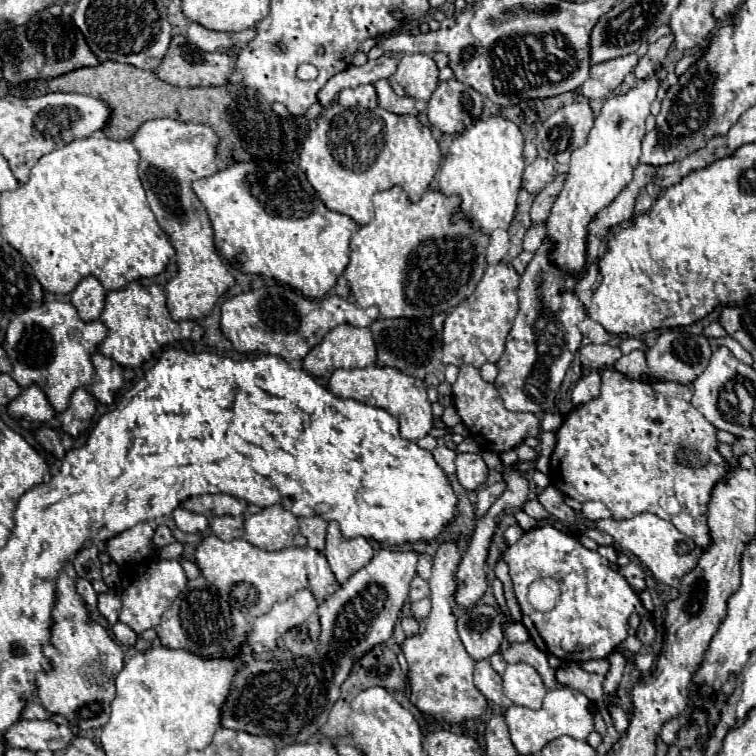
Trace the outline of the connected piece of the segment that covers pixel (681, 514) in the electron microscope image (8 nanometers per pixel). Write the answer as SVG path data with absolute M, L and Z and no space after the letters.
M604 368L600 376L600 396L570 410L556 432L556 448L550 456L550 484L578 502L604 502L616 520L652 512L672 522L682 534L690 536L702 550L706 550L712 544L708 530L712 488L728 474L726 460L718 452L718 430L690 404L692 388L688 384L658 378L630 380L616 368Z

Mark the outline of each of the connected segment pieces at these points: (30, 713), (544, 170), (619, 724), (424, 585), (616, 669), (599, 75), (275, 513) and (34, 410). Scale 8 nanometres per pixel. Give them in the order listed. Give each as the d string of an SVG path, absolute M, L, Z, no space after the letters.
M30 700L30 702L26 704L24 714L22 714L22 718L26 718L26 720L32 720L32 718L38 718L38 720L50 720L52 716L54 716L54 714L48 712L42 704L34 704L34 700Z
M536 158L530 166L526 166L524 170L524 178L522 178L522 186L532 192L538 194L538 190L542 190L546 184L550 184L556 178L556 166L554 162L546 160L546 158Z
M610 706L610 716L612 716L614 728L618 730L618 734L624 734L628 730L628 716L616 706Z
M416 576L410 584L410 602L416 602L416 600L422 600L422 598L428 598L430 596L430 586L424 578Z
M614 652L608 656L608 662L610 662L610 670L606 674L606 680L604 680L604 692L606 694L614 694L616 692L616 686L622 678L622 672L624 672L624 666L628 662L628 658L622 654L622 652Z
M626 54L620 58L612 58L610 62L590 66L590 78L580 88L582 96L588 100L606 98L622 84L622 80L628 72L634 70L636 64L638 64L638 54Z
M282 504L260 510L244 520L246 540L262 550L284 550L292 546L294 534L300 530L298 518Z
M36 384L28 386L22 390L22 394L18 398L14 398L14 402L8 404L8 414L12 418L24 418L30 422L45 423L54 418L54 408L50 406L44 390Z

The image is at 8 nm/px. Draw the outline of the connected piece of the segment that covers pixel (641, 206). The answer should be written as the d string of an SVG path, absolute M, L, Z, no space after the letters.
M642 189L636 201L635 213L640 214L642 212L646 212L646 210L650 210L653 203L653 198L646 192L645 189Z

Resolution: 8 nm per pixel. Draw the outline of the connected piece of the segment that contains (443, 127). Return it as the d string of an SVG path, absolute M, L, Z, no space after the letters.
M458 80L440 82L428 102L428 120L444 134L460 134L470 126L484 106L484 96Z

